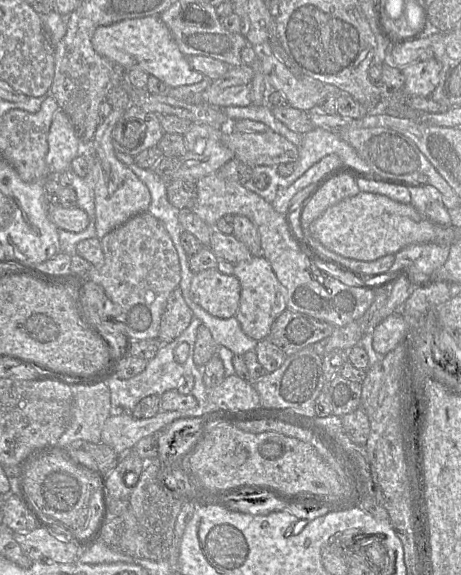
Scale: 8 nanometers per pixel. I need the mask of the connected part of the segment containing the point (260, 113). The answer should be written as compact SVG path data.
M267 104L255 106L227 106L221 108L227 116L229 122L239 119L250 119L266 124L276 133L284 136L287 140L299 146L302 140L302 134L296 133L287 128L271 112Z

